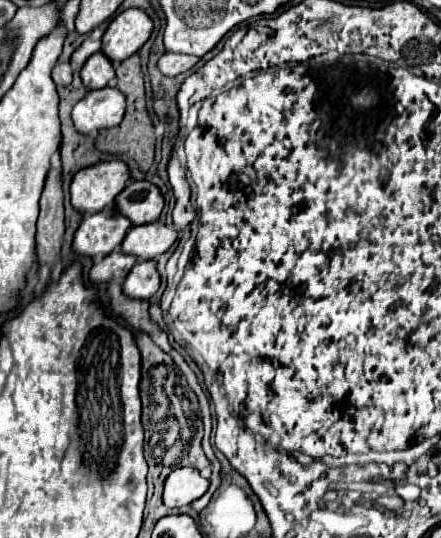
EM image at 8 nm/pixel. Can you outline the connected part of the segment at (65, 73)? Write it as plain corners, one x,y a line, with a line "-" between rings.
68,62
66,64
56,64
54,70
52,70
52,80
56,84
60,84
60,86
70,84
72,82
72,68
70,68
70,64

